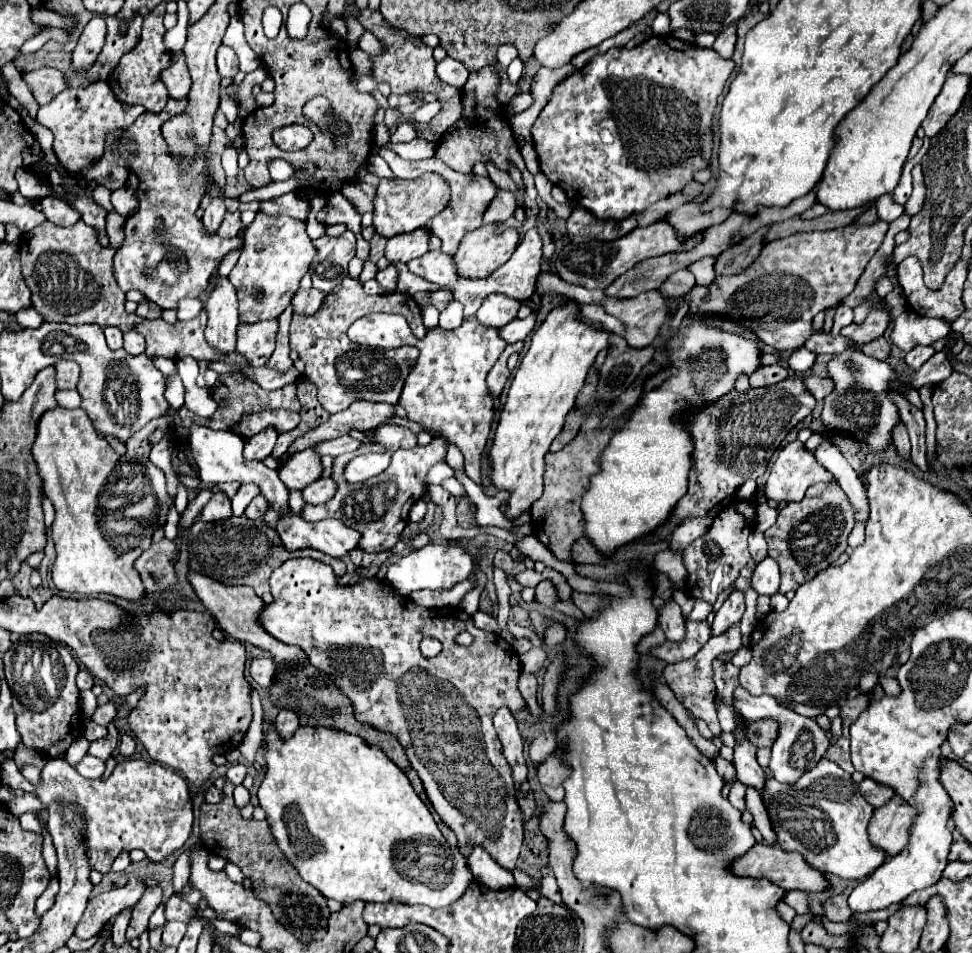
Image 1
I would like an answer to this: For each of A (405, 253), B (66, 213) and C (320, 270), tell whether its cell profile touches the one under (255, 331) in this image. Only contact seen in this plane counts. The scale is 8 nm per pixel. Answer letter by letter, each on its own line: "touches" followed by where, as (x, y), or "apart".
A: apart
B: apart
C: apart

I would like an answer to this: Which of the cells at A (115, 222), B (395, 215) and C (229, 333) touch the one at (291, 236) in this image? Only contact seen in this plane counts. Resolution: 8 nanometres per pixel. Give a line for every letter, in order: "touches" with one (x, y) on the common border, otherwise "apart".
A: apart
B: apart
C: touches (236, 297)

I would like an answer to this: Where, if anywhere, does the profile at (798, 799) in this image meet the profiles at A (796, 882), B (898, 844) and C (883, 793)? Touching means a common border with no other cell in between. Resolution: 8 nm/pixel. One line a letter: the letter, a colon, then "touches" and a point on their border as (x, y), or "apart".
A: touches (801, 856)
B: touches (869, 837)
C: touches (865, 797)

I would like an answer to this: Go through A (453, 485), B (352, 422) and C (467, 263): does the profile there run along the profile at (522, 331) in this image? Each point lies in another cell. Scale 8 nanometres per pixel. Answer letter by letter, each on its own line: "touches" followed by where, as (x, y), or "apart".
A: apart
B: apart
C: apart

